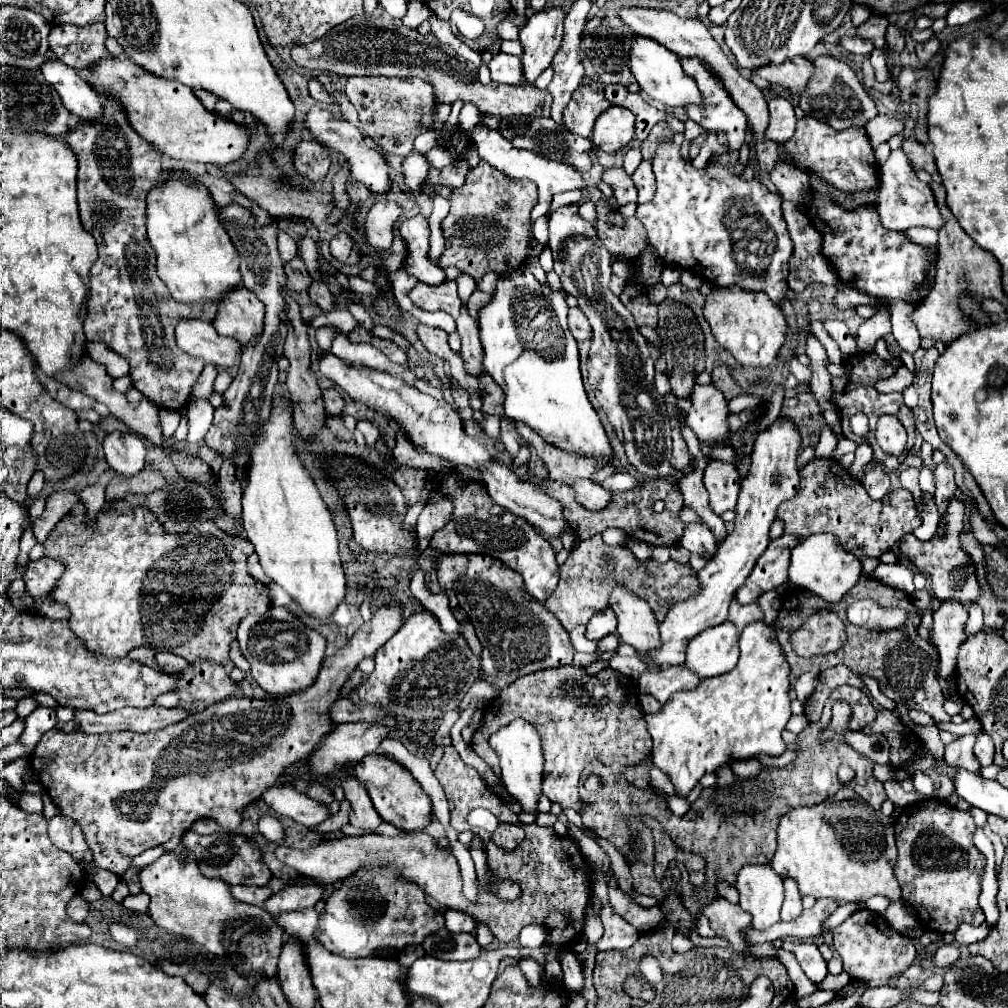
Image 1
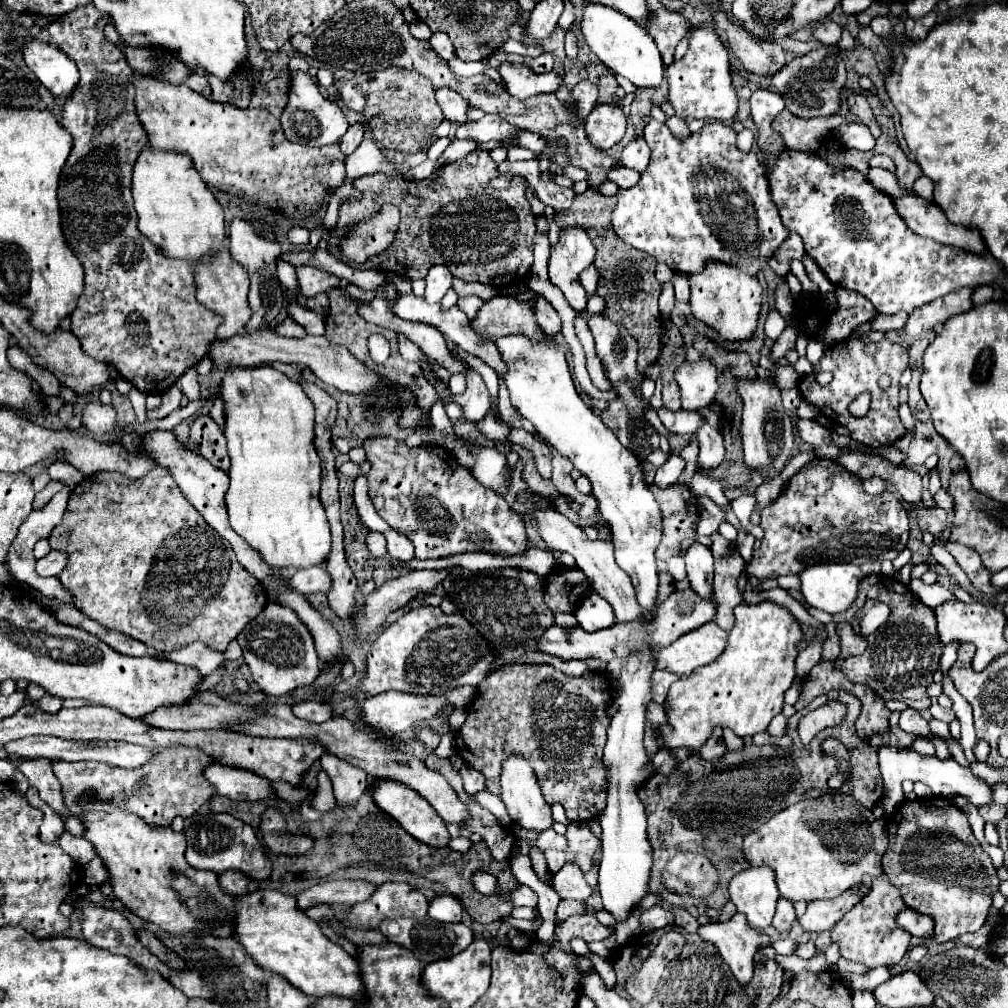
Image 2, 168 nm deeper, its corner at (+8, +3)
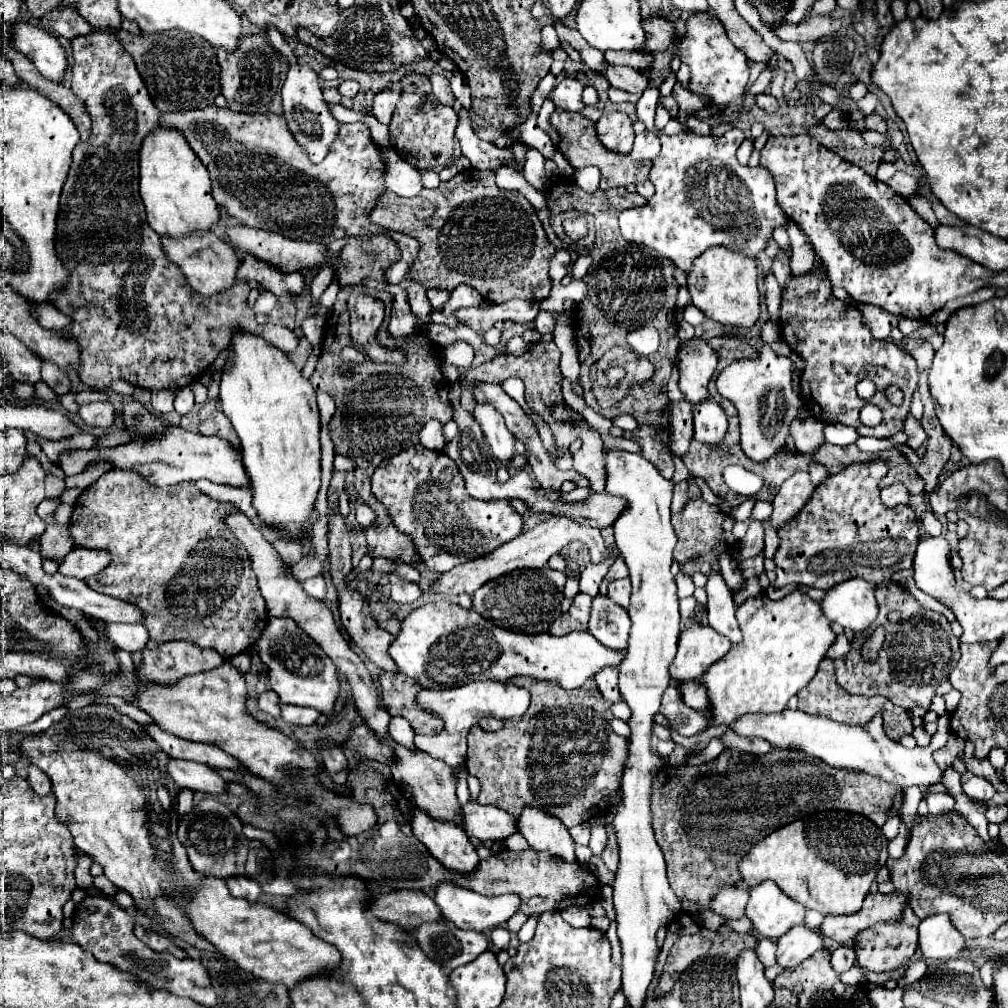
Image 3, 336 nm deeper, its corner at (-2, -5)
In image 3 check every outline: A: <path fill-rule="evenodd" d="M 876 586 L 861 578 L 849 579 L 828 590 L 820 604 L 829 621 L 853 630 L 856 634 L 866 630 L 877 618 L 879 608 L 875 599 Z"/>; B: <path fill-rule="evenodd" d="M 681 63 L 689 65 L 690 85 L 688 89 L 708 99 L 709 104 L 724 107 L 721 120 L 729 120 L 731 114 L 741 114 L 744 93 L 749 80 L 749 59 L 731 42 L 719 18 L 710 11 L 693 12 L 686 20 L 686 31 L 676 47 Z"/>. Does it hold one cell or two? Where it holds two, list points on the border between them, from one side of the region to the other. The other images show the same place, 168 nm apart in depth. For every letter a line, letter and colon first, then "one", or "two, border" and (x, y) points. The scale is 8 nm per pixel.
A: one
B: one

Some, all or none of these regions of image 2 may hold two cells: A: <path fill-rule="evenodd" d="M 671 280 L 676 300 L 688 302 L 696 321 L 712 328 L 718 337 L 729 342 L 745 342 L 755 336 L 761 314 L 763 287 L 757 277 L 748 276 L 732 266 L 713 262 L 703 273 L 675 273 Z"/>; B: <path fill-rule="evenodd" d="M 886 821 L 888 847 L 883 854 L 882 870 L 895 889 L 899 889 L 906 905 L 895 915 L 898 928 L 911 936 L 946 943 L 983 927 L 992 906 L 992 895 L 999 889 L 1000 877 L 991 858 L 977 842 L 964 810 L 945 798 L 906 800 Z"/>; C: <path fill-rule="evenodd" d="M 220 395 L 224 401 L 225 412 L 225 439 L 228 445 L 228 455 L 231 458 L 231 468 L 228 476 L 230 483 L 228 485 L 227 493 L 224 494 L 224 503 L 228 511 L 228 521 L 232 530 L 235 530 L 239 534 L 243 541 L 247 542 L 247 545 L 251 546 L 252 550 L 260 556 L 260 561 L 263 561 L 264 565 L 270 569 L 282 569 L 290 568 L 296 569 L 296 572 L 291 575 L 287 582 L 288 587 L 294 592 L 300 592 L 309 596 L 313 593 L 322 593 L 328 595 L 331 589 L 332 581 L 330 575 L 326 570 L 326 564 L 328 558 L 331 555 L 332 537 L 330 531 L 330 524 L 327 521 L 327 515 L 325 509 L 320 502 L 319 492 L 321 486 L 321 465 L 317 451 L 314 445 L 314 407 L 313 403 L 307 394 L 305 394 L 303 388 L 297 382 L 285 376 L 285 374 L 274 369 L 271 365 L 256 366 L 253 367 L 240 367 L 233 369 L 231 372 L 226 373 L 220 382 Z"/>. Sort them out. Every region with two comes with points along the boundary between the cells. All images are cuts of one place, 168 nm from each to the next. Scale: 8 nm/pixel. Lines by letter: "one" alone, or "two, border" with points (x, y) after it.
A: two, border (688, 275), (689, 288), (688, 301)
B: two, border (906, 907), (910, 907), (920, 913), (925, 913), (933, 920), (934, 938)
C: two, border (325, 569), (302, 568), (296, 571)

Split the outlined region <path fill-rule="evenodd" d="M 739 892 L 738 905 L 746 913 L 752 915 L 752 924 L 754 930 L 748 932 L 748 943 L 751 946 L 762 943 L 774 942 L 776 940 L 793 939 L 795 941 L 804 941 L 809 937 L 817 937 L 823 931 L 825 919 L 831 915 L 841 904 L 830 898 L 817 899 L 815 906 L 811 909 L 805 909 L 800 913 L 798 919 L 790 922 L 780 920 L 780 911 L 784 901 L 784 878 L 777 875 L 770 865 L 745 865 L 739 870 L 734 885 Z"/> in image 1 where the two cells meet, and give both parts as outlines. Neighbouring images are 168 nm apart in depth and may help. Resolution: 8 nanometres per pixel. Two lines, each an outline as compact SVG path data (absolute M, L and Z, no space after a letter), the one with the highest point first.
M745 865L734 885L739 892L738 905L752 915L754 930L768 930L780 921L784 901L784 878L770 865Z
M830 898L817 899L815 906L811 909L805 909L800 913L798 919L790 922L779 921L768 930L751 930L748 932L748 943L751 946L762 943L774 942L776 940L793 939L795 941L804 941L809 937L817 937L823 931L825 919L831 915L840 905L838 901Z

